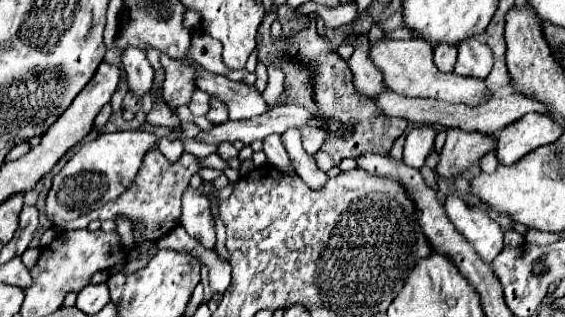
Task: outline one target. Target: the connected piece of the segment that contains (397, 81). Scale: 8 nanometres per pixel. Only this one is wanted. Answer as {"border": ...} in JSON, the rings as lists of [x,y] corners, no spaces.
{"border":[[[388,39],[370,43],[370,59],[380,69],[384,77],[384,85],[404,97],[434,97],[448,103],[466,103],[478,105],[490,93],[482,85],[482,79],[462,77],[456,73],[440,73],[432,61],[432,45],[422,39]]]}

